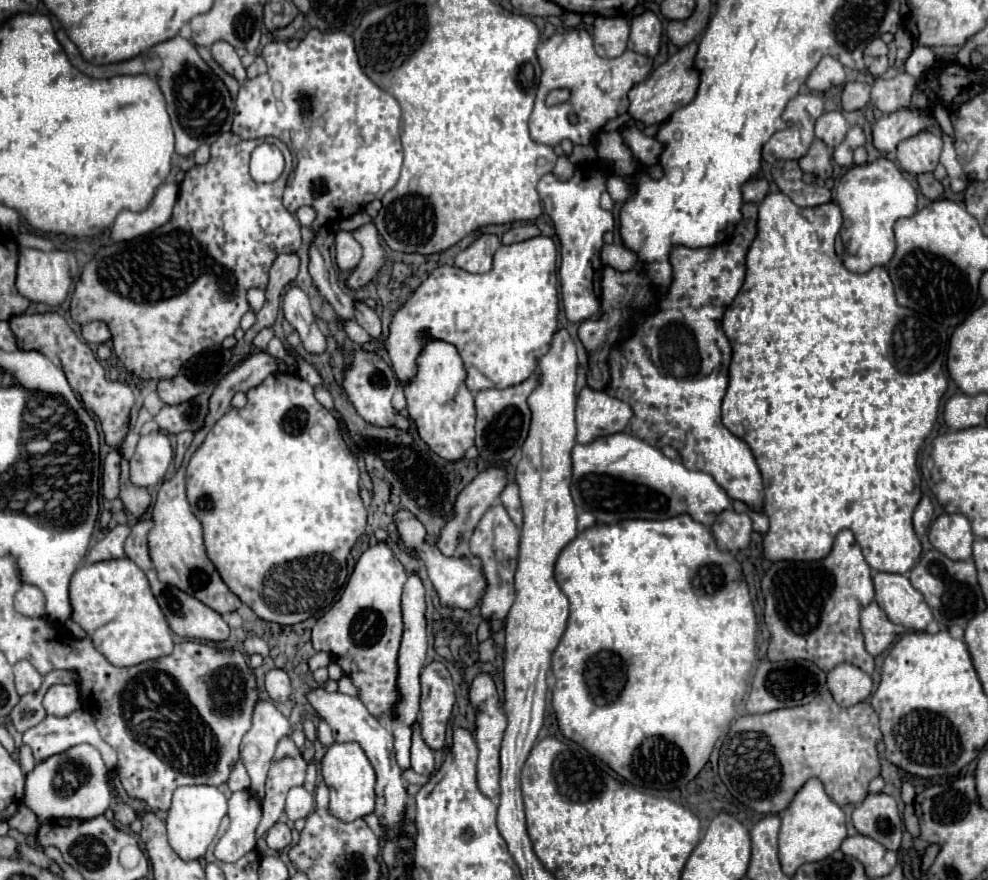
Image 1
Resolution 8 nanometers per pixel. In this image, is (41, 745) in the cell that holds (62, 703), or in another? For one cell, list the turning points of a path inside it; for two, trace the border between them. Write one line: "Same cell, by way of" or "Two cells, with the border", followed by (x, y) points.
Two cells, with the border (47, 714), (51, 714), (54, 716), (65, 716), (71, 714), (74, 710), (77, 710), (78, 708), (84, 707)

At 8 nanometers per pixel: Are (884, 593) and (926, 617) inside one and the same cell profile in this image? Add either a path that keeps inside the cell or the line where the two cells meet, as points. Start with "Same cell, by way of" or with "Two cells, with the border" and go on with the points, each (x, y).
Same cell, by way of (892, 593), (904, 620), (915, 613), (925, 612)

